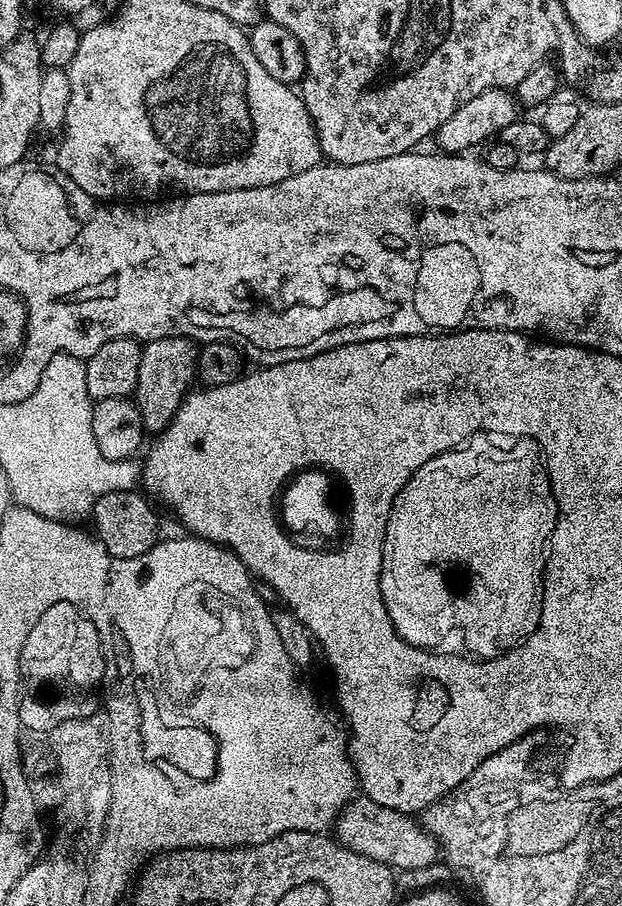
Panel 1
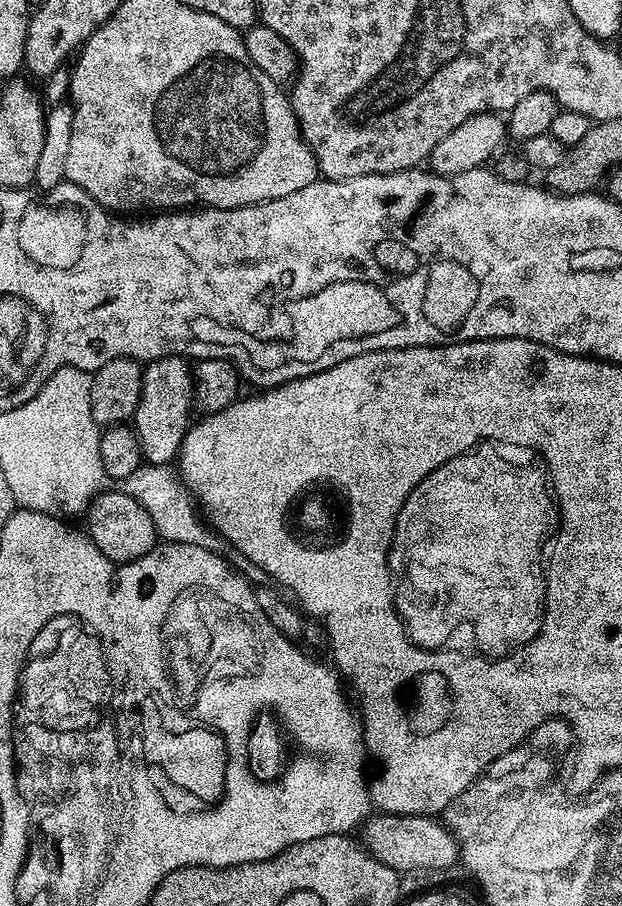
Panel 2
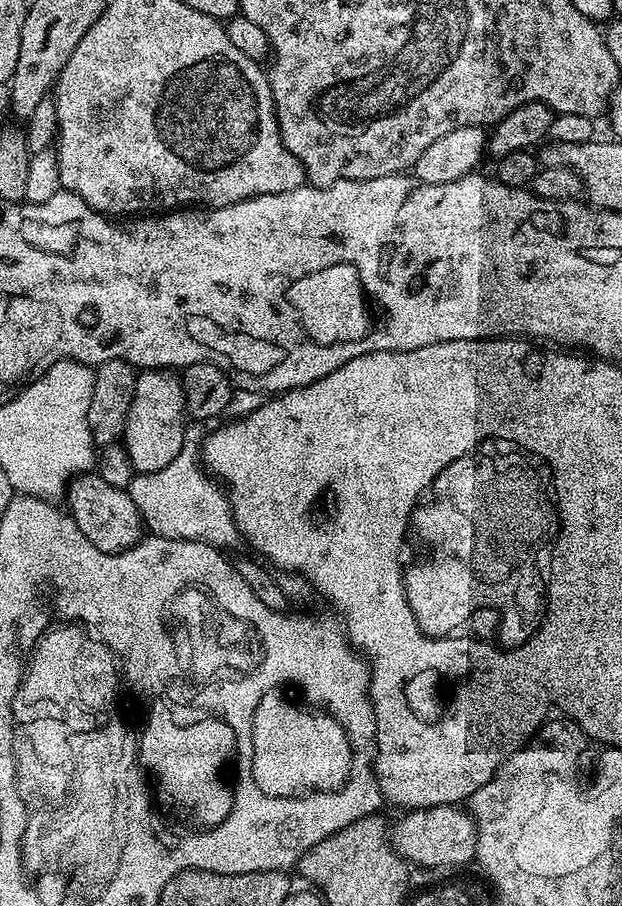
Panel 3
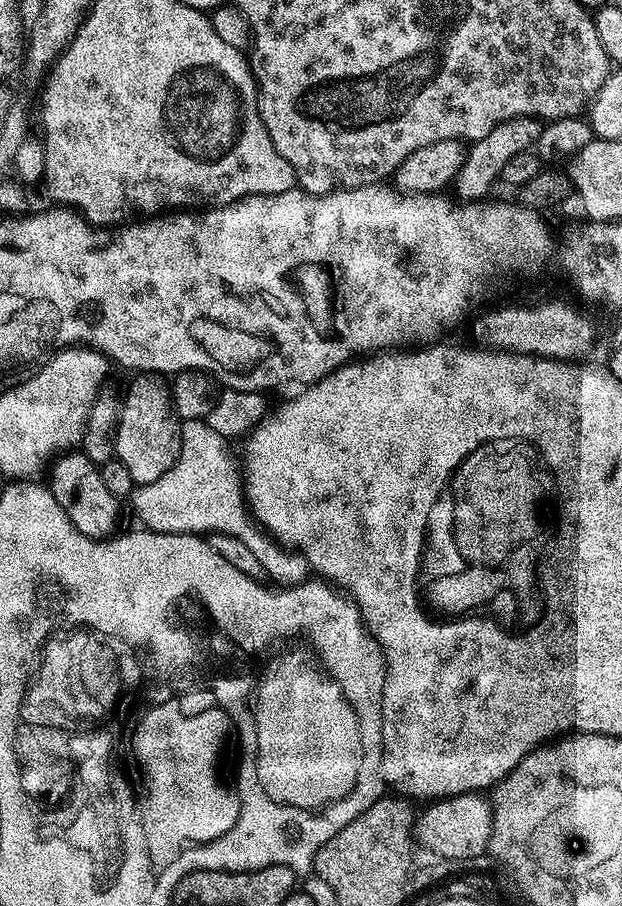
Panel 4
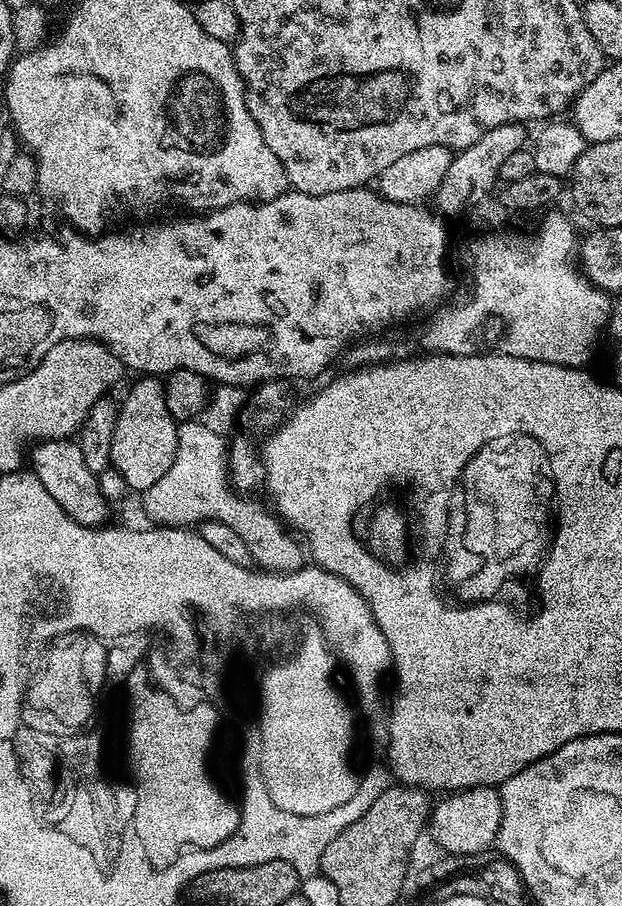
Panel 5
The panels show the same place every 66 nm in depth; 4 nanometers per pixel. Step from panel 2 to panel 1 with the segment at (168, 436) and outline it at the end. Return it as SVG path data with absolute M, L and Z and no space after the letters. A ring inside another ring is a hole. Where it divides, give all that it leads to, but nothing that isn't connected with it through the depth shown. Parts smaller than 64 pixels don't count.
M172 336L169 340L151 341L141 351L135 395L140 396L140 417L149 433L163 432L180 409L184 397L193 391L192 379L198 376L198 352L192 348L195 348L193 341L182 336Z

